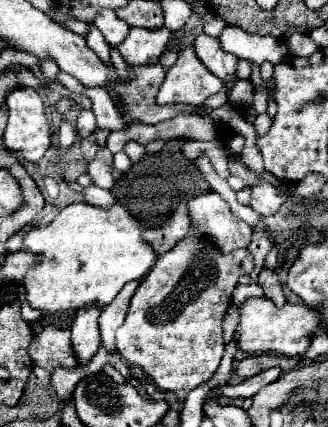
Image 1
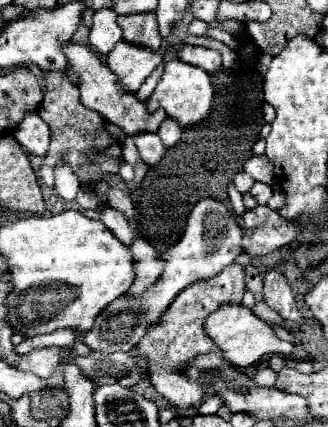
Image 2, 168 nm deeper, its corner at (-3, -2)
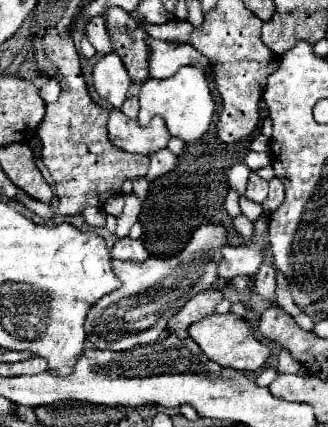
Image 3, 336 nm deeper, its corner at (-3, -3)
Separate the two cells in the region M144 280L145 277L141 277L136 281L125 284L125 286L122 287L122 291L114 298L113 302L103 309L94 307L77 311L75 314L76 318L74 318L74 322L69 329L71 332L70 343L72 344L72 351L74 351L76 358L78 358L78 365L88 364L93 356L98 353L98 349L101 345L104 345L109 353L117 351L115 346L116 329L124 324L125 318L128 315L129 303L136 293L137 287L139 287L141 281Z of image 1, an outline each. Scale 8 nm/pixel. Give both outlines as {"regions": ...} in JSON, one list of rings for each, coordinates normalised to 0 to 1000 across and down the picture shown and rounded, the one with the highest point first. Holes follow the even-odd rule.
{"regions":[[[[430,649],[415,658],[381,665],[381,670],[372,672],[372,681],[348,698],[345,707],[311,724],[302,745],[308,808],[317,808],[332,827],[357,822],[351,810],[354,770],[378,759],[381,745],[390,738],[393,710],[415,686],[418,672],[424,672],[430,658],[439,656],[442,649]]],[[[287,719],[235,728],[216,759],[213,803],[220,822],[238,838],[238,855],[259,855],[299,827],[308,810],[302,745],[311,724]]]]}

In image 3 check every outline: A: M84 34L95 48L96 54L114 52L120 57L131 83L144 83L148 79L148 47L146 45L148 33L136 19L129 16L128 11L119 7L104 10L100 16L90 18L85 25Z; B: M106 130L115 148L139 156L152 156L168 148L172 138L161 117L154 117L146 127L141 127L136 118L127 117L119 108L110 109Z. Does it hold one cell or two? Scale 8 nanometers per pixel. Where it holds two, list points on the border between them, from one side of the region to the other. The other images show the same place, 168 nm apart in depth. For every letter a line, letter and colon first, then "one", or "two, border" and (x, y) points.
A: two, border (102, 15), (107, 33), (112, 51)
B: one

